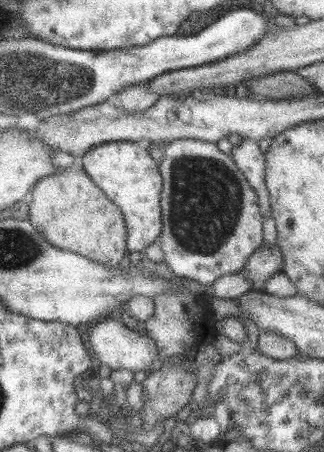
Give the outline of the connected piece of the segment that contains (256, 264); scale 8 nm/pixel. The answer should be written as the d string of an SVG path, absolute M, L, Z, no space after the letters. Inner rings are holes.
M276 244L270 247L262 246L251 255L247 266L243 269L244 273L248 273L252 283L254 283L251 290L263 290L265 279L275 274L280 265L283 265L283 259Z

